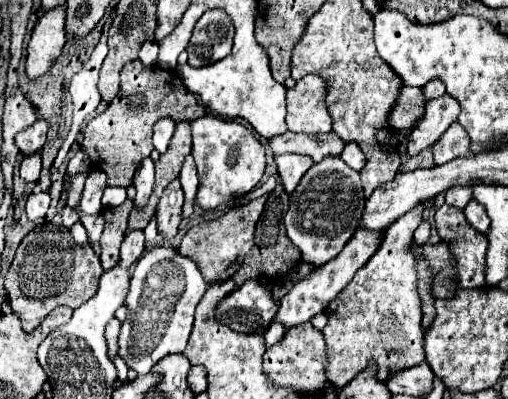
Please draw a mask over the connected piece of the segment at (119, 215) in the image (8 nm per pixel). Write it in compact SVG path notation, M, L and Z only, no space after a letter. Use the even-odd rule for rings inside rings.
M128 198L122 206L104 208L100 212L102 218L106 220L106 226L104 226L104 232L100 238L100 248L102 248L100 262L102 262L104 270L114 268L120 260L120 242L124 240L124 234L128 228L128 218L130 218L132 210L134 210L134 202Z

